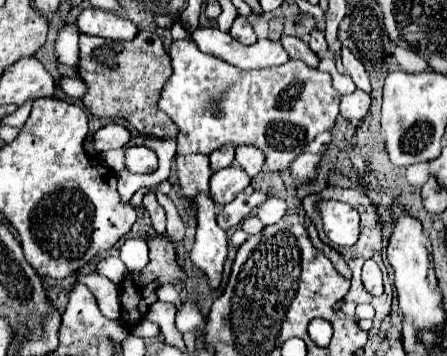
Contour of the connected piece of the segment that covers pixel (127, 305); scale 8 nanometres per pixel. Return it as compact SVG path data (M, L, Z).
M148 236L148 246L150 246L150 264L146 266L146 270L142 274L128 274L126 280L120 284L120 302L122 302L122 320L132 326L134 322L138 322L148 308L156 302L156 288L160 284L176 284L184 278L182 268L176 264L176 248L174 244L164 238L164 236Z

